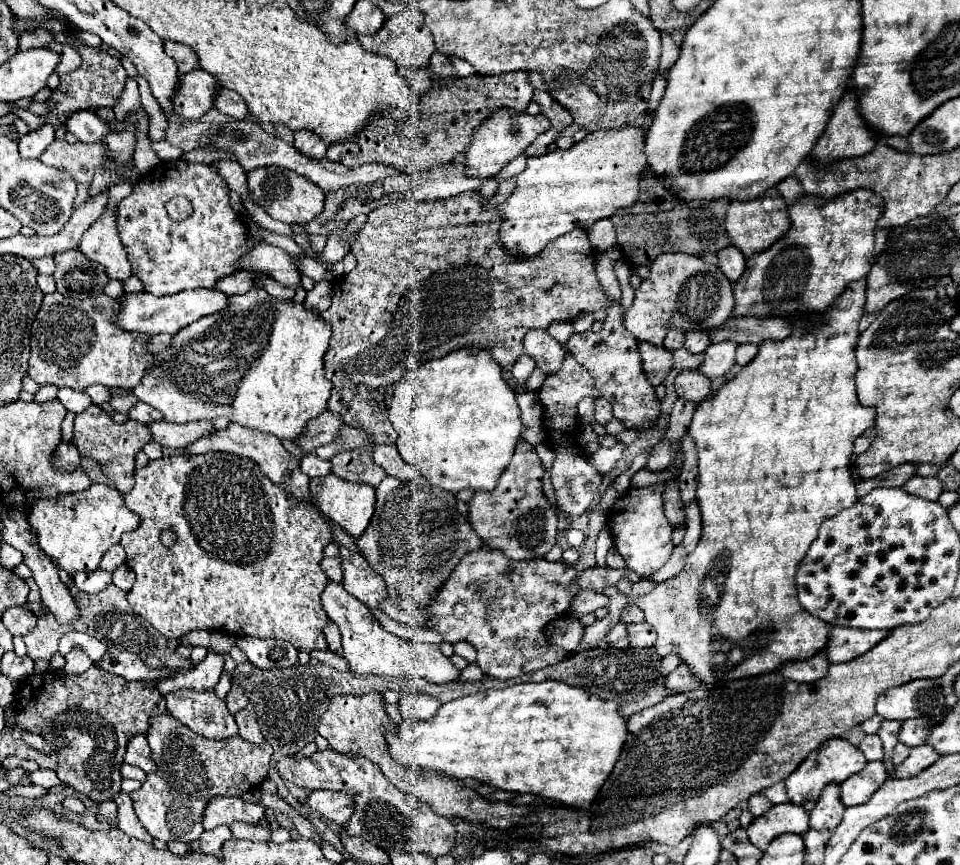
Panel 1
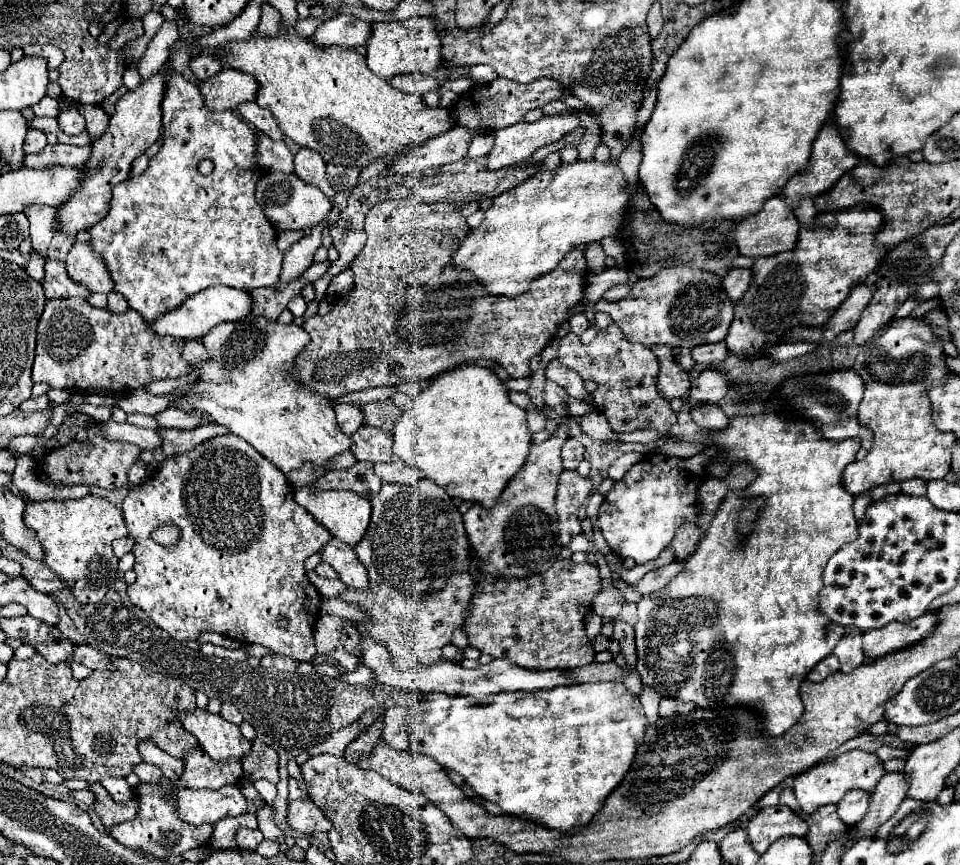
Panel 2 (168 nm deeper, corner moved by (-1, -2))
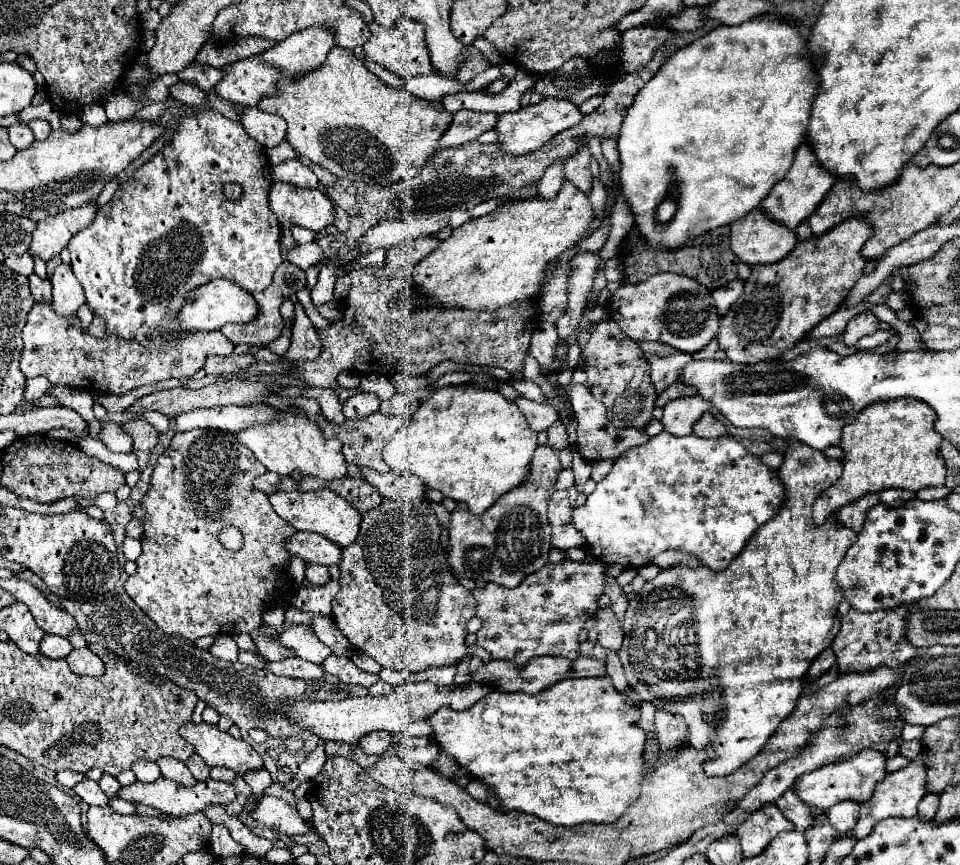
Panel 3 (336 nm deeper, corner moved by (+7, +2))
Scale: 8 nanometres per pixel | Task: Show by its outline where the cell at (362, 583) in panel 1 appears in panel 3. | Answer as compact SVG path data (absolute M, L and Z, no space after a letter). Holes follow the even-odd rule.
M295 531L289 541L285 541L285 549L291 557L301 557L305 563L335 565L341 561L341 547L329 539L323 539L319 533Z

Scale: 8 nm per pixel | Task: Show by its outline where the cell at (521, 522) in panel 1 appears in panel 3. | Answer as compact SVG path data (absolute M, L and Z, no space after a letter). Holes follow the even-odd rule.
M539 447L533 457L531 477L525 485L505 493L483 515L471 515L465 505L457 505L449 525L449 567L459 579L493 581L513 589L527 575L543 569L551 549L551 525L547 521L547 501L561 471L559 457L549 447Z

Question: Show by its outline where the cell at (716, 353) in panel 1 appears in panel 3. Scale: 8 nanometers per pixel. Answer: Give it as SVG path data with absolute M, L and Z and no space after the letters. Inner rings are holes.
M699 395L675 399L675 401L671 401L669 405L665 405L661 423L663 423L665 431L671 433L671 435L677 435L677 437L691 435L695 421L697 421L703 413L707 413L709 409L711 409L709 401L705 401L705 399L699 397Z

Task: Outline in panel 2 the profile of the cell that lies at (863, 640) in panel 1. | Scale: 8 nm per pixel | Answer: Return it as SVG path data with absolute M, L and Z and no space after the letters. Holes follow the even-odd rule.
M925 613L919 619L913 619L909 623L891 623L883 629L871 629L861 635L863 641L863 653L865 657L883 657L887 653L893 653L897 649L905 649L907 645L913 645L931 633L935 627L937 617L931 613Z

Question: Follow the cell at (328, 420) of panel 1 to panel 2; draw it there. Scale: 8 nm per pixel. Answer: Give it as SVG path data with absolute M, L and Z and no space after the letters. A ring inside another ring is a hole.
M347 403L337 405L337 425L343 433L347 433L351 437L363 425L361 409L355 405L347 405Z

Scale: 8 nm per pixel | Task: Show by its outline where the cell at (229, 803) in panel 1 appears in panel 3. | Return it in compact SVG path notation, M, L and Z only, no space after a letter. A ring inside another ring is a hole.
M157 779L153 783L141 783L141 781L135 781L127 787L121 787L117 797L129 801L129 803L137 803L137 805L145 805L145 807L153 807L161 813L167 813L167 815L177 815L177 817L183 817L183 815L189 815L189 813L197 813L197 811L203 811L209 803L229 803L235 799L235 791L229 783L223 783L223 781L205 781L205 783L199 783L195 787L183 787L183 785L177 785L175 781L171 779Z

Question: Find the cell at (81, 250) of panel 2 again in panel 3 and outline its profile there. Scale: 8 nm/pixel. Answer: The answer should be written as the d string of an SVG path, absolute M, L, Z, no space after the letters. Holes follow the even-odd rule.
M59 265L55 269L55 273L51 275L51 283L53 283L53 301L51 307L55 309L55 313L59 313L59 317L75 317L77 309L85 303L85 295L83 295L83 287L81 283L75 279L71 265Z

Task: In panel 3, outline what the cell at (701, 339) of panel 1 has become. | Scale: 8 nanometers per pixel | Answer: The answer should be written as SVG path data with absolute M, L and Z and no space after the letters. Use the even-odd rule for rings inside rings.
M713 339L707 347L693 353L693 359L697 359L697 361L701 361L701 359L725 359L725 353L723 353L723 349L719 349L717 339Z

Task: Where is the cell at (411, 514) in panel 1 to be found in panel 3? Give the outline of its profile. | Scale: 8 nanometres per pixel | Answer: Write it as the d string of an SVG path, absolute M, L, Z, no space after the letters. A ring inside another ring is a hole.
M383 499L383 503L377 509L371 509L363 515L361 521L361 529L359 529L359 537L355 543L351 543L349 547L343 549L341 555L341 591L337 593L337 597L333 599L333 621L339 627L339 631L349 639L349 643L367 653L369 657L373 657L381 667L389 667L389 669L397 669L397 671L423 671L429 665L453 665L459 659L463 659L467 655L467 645L465 645L465 637L467 637L467 621L471 617L475 617L475 597L471 595L469 589L465 589L451 573L449 565L447 565L447 553L441 545L441 529L439 529L439 519L435 517L433 509L429 507L427 501L419 499L413 501L413 507L403 505L399 501L387 501Z

